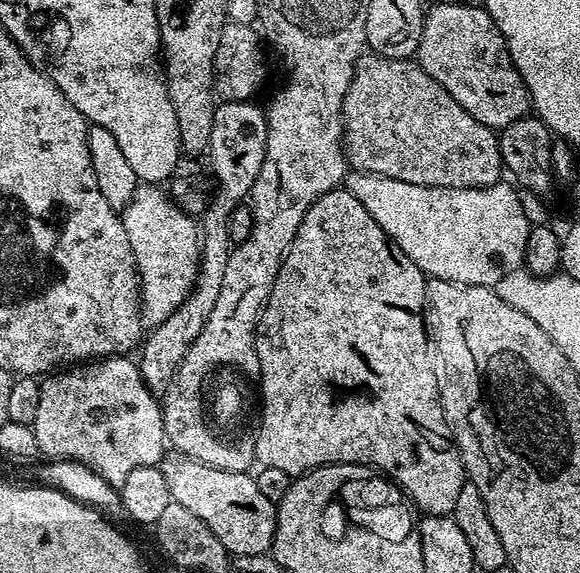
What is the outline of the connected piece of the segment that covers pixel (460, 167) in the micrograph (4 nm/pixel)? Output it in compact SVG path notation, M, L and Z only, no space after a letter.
M368 52L360 57L358 63L355 64L353 79L349 83L349 91L345 95L345 103L343 104L342 142L343 152L347 154L347 163L352 170L375 173L377 176L397 179L404 183L441 188L483 188L499 183L505 173L496 130L485 127L485 123L477 123L477 119L473 119L473 115L469 115L469 111L465 111L465 107L461 107L461 103L457 103L457 99L453 99L453 95L449 95L449 91L445 91L445 87L441 87L441 83L437 83L437 79L433 79L433 75L425 72L418 60L415 59L380 57L378 53L373 52Z

